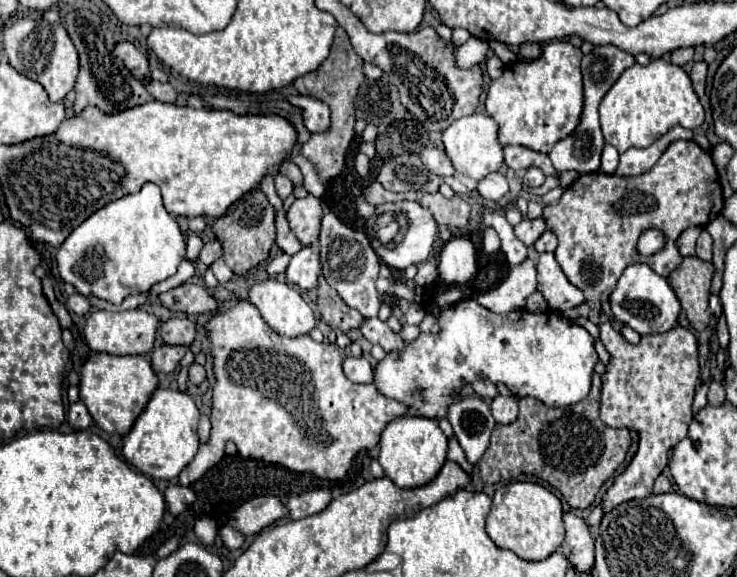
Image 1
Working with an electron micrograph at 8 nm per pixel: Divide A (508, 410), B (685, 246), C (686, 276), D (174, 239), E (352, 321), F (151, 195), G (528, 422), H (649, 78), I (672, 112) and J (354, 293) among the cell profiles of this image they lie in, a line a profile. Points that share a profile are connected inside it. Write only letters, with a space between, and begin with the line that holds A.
A
B
C
D F
E
G
H I
J

